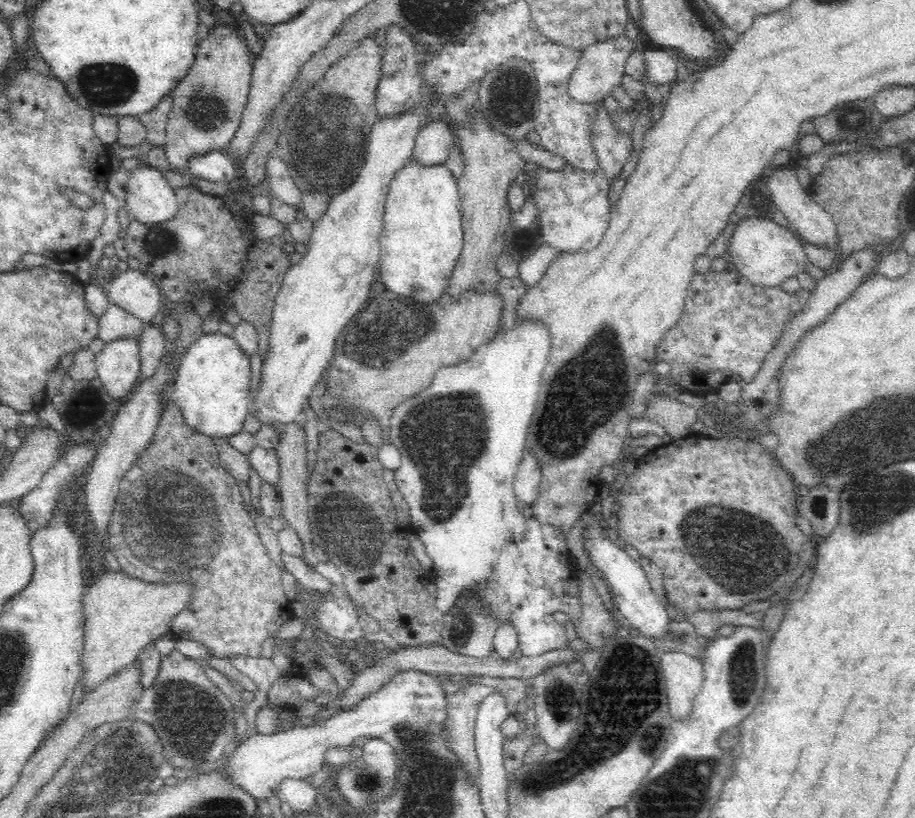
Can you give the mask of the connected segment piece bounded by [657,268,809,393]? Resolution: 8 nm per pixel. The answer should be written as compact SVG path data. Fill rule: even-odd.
M710 268L706 273L694 272L686 288L684 310L677 324L664 333L657 346L657 361L665 361L672 366L674 383L687 392L714 391L718 384L731 374L736 377L742 376L748 381L759 369L762 358L770 351L776 338L788 325L790 318L803 306L808 294L800 290L795 295L790 295L780 287L772 288L754 284L740 274L740 271L730 272L724 269L718 272Z

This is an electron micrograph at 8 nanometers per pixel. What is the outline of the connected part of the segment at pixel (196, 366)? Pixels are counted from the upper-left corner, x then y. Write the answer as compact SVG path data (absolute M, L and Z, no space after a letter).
M210 332L198 335L184 353L179 364L174 396L171 401L180 405L188 423L204 433L231 436L243 428L249 414L252 382L251 354L230 332Z

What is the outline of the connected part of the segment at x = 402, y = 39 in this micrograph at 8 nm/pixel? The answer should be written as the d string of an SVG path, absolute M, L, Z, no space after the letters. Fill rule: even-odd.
M388 22L379 30L380 78L374 96L375 110L380 115L393 114L412 106L420 96L420 77L416 76L416 62L423 48L408 34L399 22Z

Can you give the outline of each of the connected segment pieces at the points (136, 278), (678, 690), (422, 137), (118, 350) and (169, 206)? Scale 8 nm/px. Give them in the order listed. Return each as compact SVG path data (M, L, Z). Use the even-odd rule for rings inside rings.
M124 263L115 270L108 294L142 322L153 322L159 316L159 290L153 280L138 268Z
M668 650L659 654L661 671L665 676L667 699L674 719L682 718L690 712L695 696L702 690L705 679L703 664L698 659L678 651Z
M438 119L425 126L416 137L415 156L423 162L444 162L448 158L454 132L449 119Z
M140 334L120 336L95 354L99 378L113 398L126 396L139 380Z
M139 165L130 175L127 196L122 199L131 217L146 223L164 222L176 216L179 202L175 190L170 186L168 178L154 166Z

